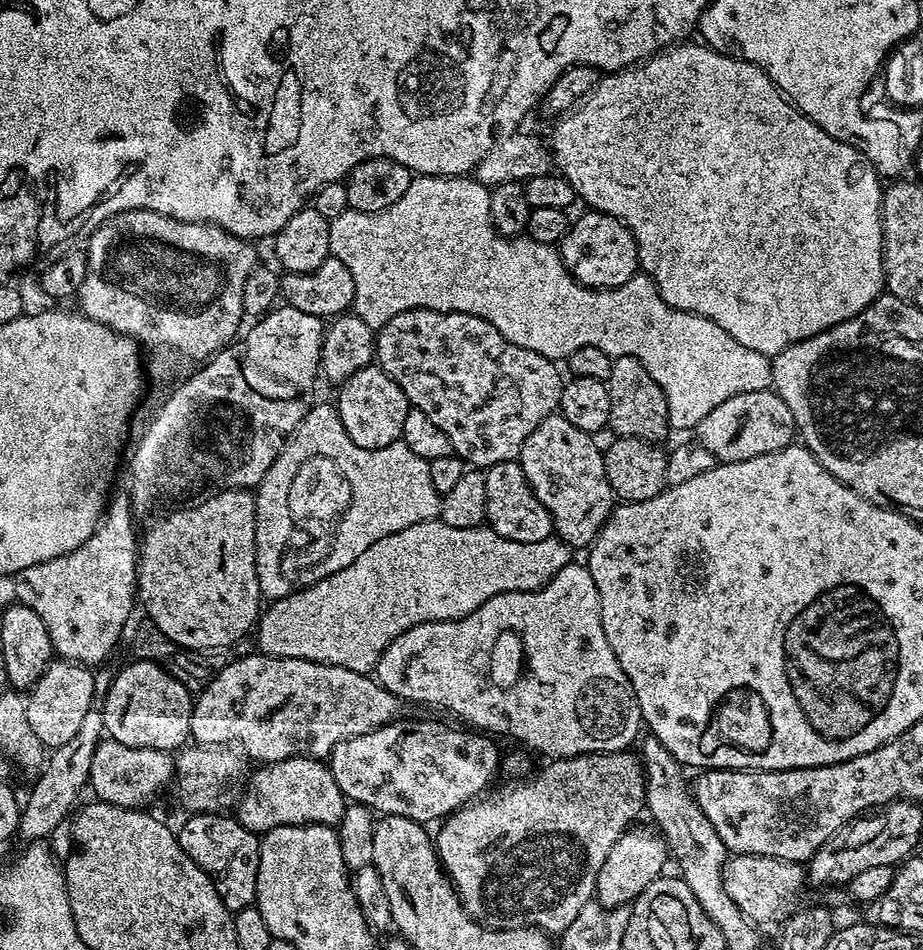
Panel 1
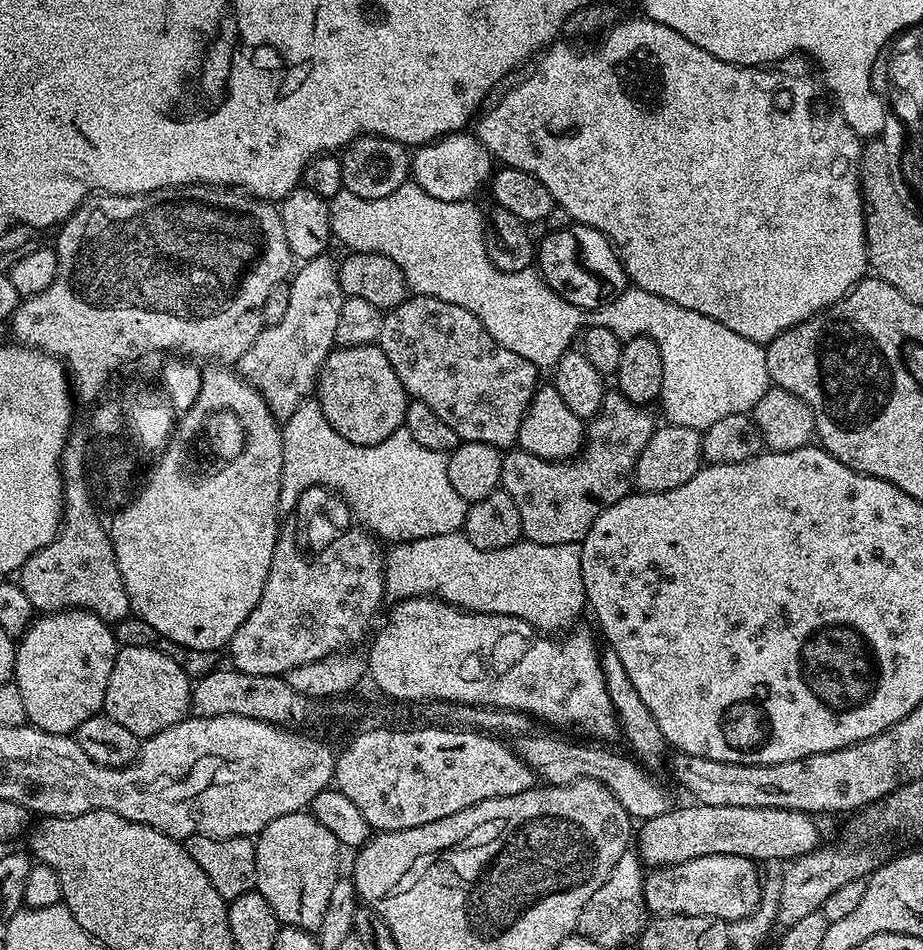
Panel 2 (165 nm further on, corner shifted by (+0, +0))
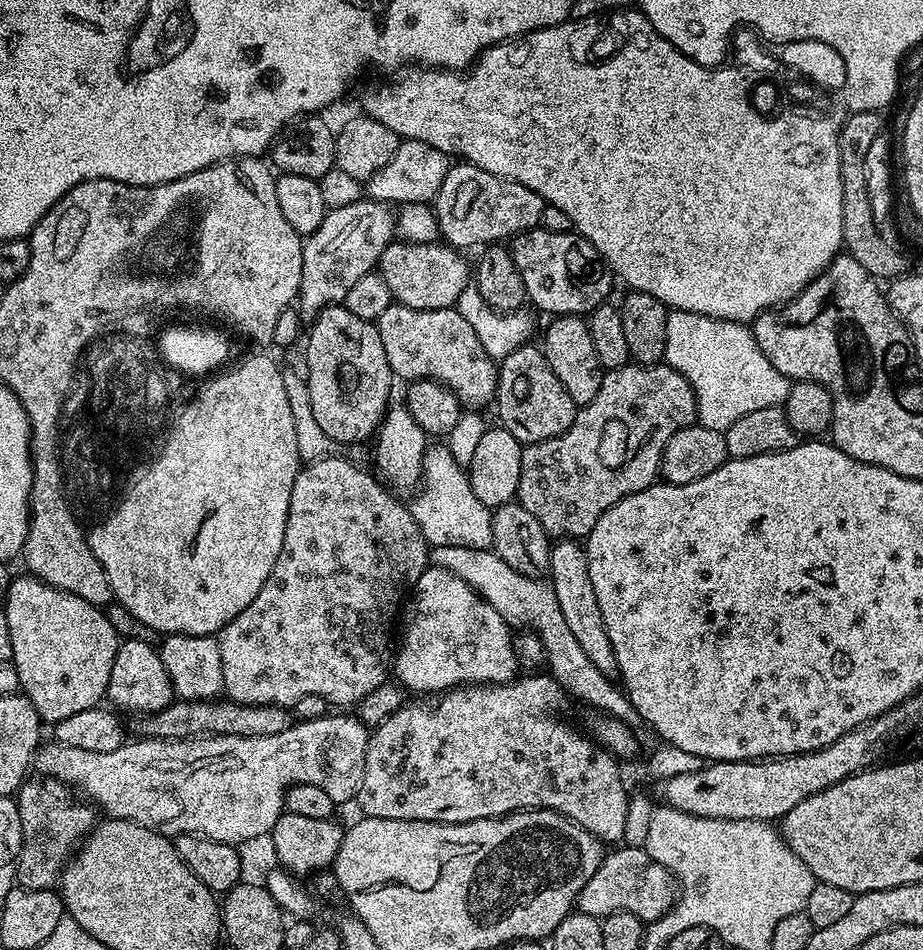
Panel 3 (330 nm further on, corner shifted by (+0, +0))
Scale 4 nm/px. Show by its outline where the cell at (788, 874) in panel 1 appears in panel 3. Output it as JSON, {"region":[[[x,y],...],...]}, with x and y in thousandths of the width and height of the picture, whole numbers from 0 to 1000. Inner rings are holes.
{"region":[[[672,891],[663,896],[655,900],[648,916],[644,916],[644,924],[631,933],[624,946],[624,956],[647,966],[666,960],[681,960],[692,968],[705,971],[720,964],[732,951],[735,942],[735,932],[724,914],[709,907],[697,892]]]}

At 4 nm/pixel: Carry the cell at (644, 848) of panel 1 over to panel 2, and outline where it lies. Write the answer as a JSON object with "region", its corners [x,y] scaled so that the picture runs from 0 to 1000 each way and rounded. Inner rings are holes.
{"region":[[[745,844],[742,851],[729,848],[713,861],[697,864],[691,872],[693,904],[702,912],[727,912],[748,903],[769,899],[795,899],[820,907],[849,905],[857,907],[889,887],[888,872],[874,855],[850,851],[817,848],[765,848]]]}

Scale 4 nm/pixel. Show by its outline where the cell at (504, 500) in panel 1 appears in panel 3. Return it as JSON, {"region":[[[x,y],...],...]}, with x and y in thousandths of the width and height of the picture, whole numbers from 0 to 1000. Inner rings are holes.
{"region":[[[681,381],[672,387],[658,388],[652,406],[648,406],[648,415],[644,415],[644,419],[639,419],[639,423],[625,433],[618,453],[608,459],[567,468],[566,503],[561,503],[559,526],[579,545],[583,545],[595,565],[636,566],[639,558],[644,558],[644,549],[648,549],[648,545],[652,545],[661,533],[712,508],[722,465],[726,465],[735,453],[753,445],[752,411],[748,402],[743,402],[743,398],[739,398],[739,394],[735,394],[735,389],[730,389],[723,381]]]}

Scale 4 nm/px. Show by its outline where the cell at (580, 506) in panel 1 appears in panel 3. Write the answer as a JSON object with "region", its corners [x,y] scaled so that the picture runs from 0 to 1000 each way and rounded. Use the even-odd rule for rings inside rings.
{"region":[[[573,360],[555,373],[548,373],[546,379],[541,380],[537,394],[537,420],[535,431],[542,437],[541,445],[557,461],[561,461],[564,468],[587,465],[592,461],[608,459],[622,444],[626,427],[618,415],[613,415],[613,406],[605,402],[600,389],[596,389],[596,381],[592,381],[588,365]]]}

